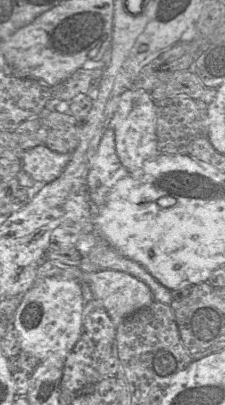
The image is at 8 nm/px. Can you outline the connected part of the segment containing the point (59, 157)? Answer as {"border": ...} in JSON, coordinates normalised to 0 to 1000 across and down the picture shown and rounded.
{"border":[[[173,358],[107,375],[93,395],[98,420],[124,427],[156,449],[209,454],[276,430],[316,383],[253,378],[200,358]]]}

